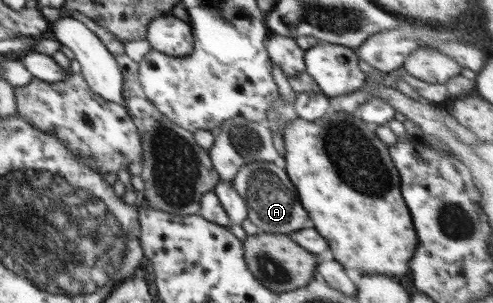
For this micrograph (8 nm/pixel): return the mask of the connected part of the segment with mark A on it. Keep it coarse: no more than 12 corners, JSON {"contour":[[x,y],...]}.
{"contour":[[253,161],[232,187],[263,233],[301,230],[308,212],[292,182]]}

